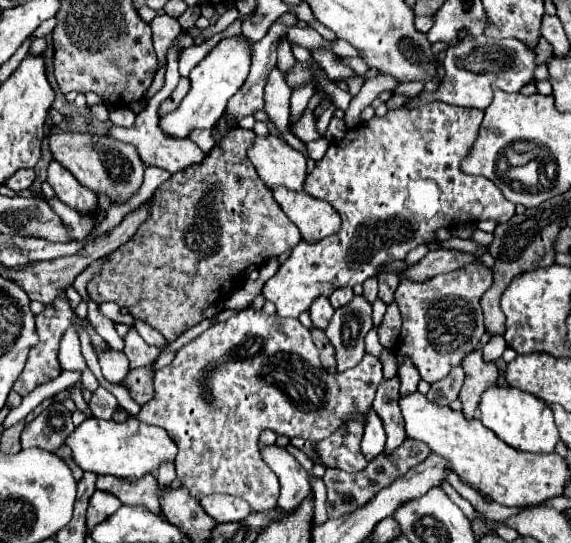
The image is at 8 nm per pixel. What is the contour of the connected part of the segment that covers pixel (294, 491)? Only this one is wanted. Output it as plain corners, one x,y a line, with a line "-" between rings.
265,446
261,450
263,460
271,466
271,470
277,474
281,484
281,494
277,500
277,506
285,512
293,512
299,508
299,504
311,496
311,478
321,478
325,474
325,468
321,464
315,464
311,472
307,472
285,448
279,446

